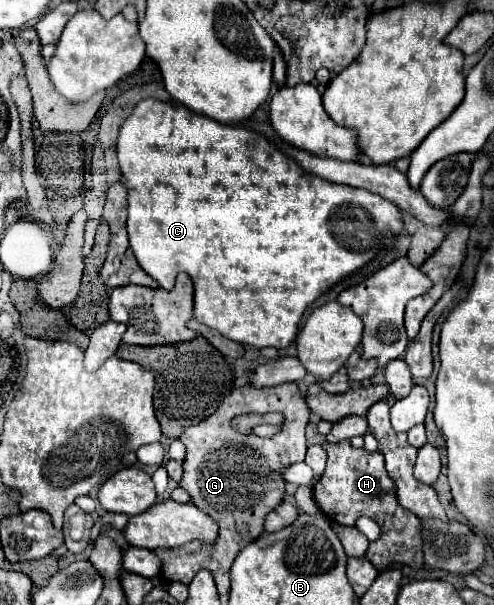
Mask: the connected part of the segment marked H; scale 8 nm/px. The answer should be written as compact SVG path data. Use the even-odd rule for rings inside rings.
M350 441L342 443L324 443L322 445L328 453L328 463L324 475L314 485L314 499L320 511L338 525L354 525L360 517L370 517L380 525L380 537L370 543L368 559L374 563L378 571L384 571L392 565L408 565L414 569L424 567L424 553L422 553L422 527L416 515L404 511L396 499L394 481L388 477L384 469L384 459L380 451L366 451L354 449Z

